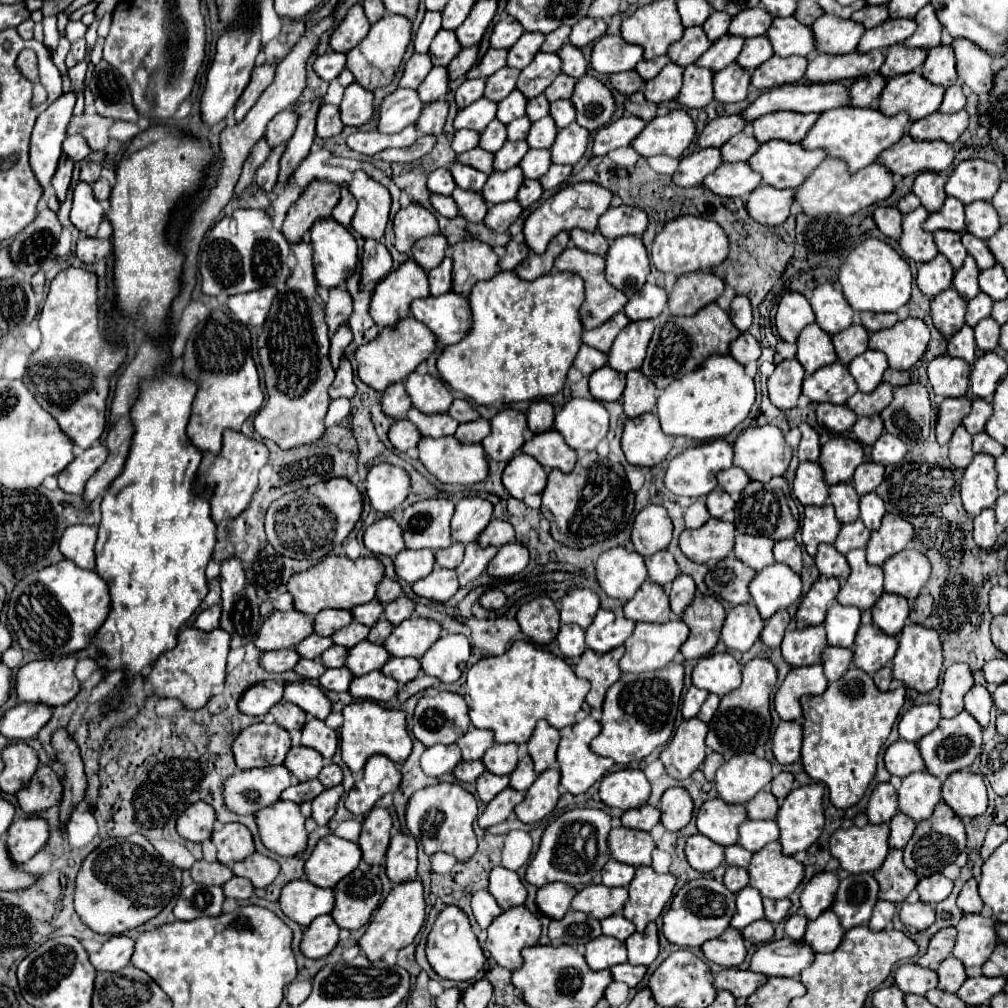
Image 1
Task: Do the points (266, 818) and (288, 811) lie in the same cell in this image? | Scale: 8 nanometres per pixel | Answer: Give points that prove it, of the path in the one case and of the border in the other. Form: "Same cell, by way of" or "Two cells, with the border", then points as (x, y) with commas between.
Same cell, by way of (277, 816)

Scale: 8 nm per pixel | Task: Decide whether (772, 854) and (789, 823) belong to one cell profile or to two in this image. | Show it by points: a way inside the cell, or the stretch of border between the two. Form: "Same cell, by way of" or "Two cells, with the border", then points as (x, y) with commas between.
Two cells, with the border (779, 841), (782, 845), (782, 852), (786, 856), (793, 856)

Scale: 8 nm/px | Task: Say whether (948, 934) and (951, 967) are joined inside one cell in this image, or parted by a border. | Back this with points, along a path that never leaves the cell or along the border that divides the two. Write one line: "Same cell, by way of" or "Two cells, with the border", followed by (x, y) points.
Two cells, with the border (936, 971), (940, 967), (940, 964), (944, 960), (946, 960), (948, 956), (951, 955)

